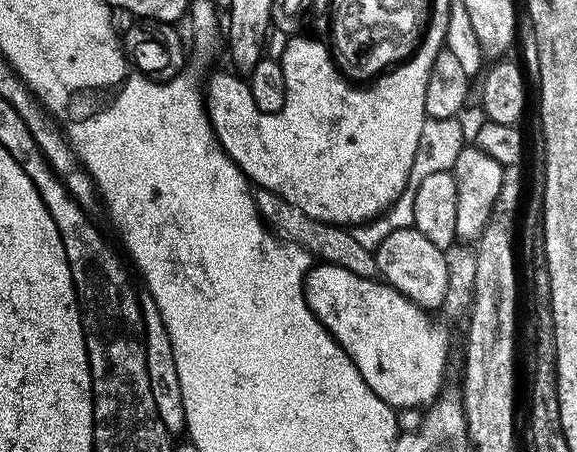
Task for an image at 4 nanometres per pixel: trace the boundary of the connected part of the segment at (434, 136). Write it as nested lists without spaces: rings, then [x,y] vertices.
[[[434,117],[426,119],[424,127],[420,131],[420,140],[417,143],[416,155],[413,156],[412,170],[409,171],[409,181],[404,192],[383,215],[379,215],[369,222],[357,224],[351,228],[352,237],[361,247],[374,251],[390,233],[398,229],[414,226],[415,207],[413,201],[416,190],[420,187],[421,180],[435,172],[451,172],[460,151],[462,148],[465,148],[466,141],[463,141],[464,129],[460,122],[461,120],[455,117],[449,117],[448,119],[436,119]]]

